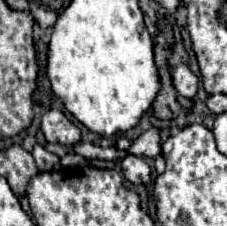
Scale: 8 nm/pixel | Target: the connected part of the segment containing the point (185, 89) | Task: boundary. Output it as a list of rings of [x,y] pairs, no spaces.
[[[186,64],[172,68],[172,82],[174,82],[174,88],[178,90],[178,94],[182,94],[186,98],[194,98],[196,90],[198,90],[198,78]]]

